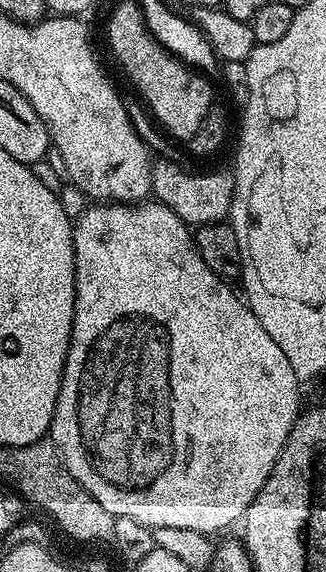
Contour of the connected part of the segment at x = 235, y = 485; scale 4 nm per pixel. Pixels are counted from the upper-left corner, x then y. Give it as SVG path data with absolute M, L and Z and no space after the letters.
M146 200L138 204L90 205L88 209L82 211L80 218L76 219L73 228L73 247L75 248L75 292L77 293L75 296L75 316L73 317L73 331L69 341L63 380L53 413L51 441L56 446L57 451L61 453L61 458L65 462L65 467L71 472L71 476L75 476L75 480L79 480L79 484L83 484L83 488L87 488L87 492L91 492L91 496L95 496L95 500L99 500L99 504L103 504L103 508L107 508L107 512L111 512L114 518L139 520L139 524L158 526L159 528L195 528L195 532L203 532L210 536L216 535L216 530L227 529L236 518L238 521L244 515L245 510L251 504L251 500L255 500L259 488L263 488L267 476L271 476L271 468L275 468L275 460L279 460L279 452L291 432L294 420L297 419L297 415L302 409L301 394L297 391L299 380L295 376L295 368L291 368L287 356L283 356L283 351L279 349L279 344L275 344L275 340L271 340L271 336L267 336L263 324L259 324L256 316L249 311L244 297L238 291L236 294L229 287L232 285L226 279L215 276L215 272L211 272L211 268L207 268L207 264L203 264L203 256L199 256L197 243L190 227L186 226L183 220L179 220L179 216L175 216L175 212L171 212L171 208L167 208L163 203L156 200Z

